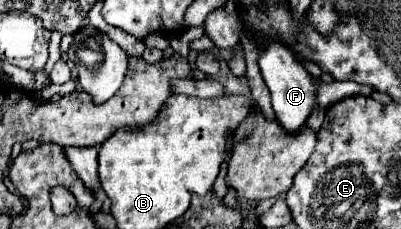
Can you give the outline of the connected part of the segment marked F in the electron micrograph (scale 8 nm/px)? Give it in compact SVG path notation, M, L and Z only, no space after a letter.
M270 42L266 50L260 50L258 56L258 66L262 72L262 78L270 90L272 96L272 108L276 112L278 124L288 132L288 134L298 134L298 130L304 128L306 120L310 118L314 108L328 108L334 102L346 98L346 96L365 95L369 96L374 92L374 88L368 85L361 85L352 81L316 82L306 68L290 54L286 46L278 46L278 42Z

